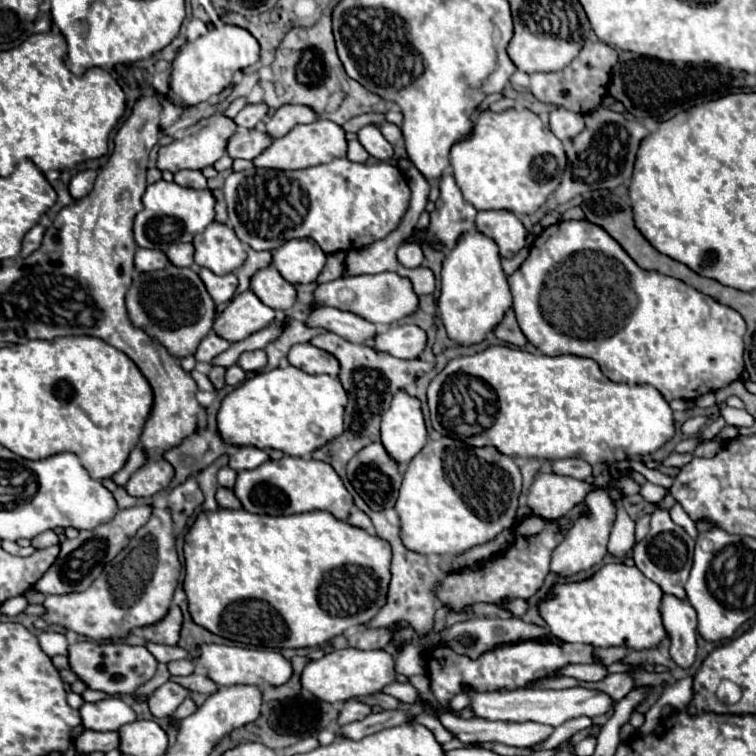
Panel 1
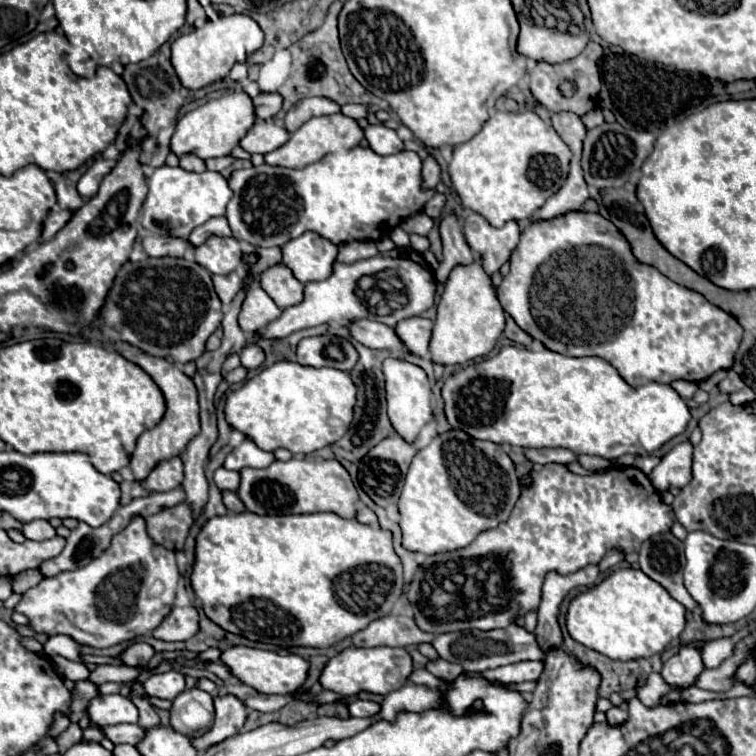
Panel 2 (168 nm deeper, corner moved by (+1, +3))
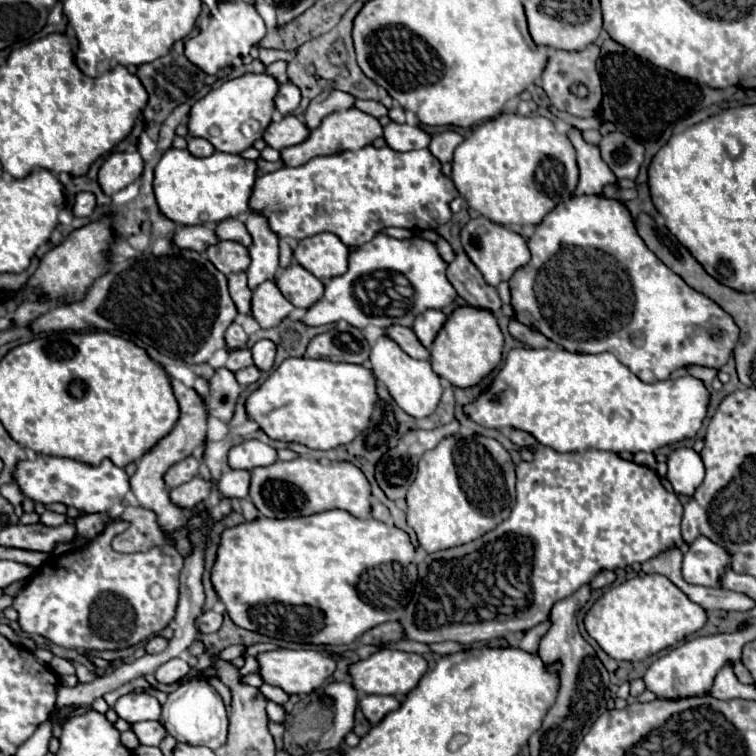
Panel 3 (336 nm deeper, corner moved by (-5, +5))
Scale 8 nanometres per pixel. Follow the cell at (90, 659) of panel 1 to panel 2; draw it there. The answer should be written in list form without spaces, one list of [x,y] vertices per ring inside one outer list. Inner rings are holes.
[[[137,642],[137,644],[131,644],[123,654],[119,654],[117,658],[123,662],[123,664],[127,664],[127,666],[145,666],[149,660],[151,660],[151,656],[155,654],[155,650],[149,646],[149,644],[145,644],[145,642]]]

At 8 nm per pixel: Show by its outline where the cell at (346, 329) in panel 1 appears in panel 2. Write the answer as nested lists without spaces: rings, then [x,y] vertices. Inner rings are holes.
[[[359,318],[357,322],[349,324],[349,334],[353,340],[361,342],[367,348],[385,348],[391,352],[405,352],[395,330],[381,322],[369,322],[367,318]]]

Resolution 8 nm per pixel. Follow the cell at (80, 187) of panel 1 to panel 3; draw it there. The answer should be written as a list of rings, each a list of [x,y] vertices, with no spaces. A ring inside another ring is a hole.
[[[111,152],[99,170],[99,184],[107,196],[133,184],[143,172],[139,152]]]

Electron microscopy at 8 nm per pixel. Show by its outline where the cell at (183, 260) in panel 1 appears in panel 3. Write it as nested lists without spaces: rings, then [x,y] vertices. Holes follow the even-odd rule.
[[[235,218],[223,220],[223,222],[217,226],[217,236],[219,236],[219,240],[239,242],[239,244],[243,244],[245,248],[251,246],[251,236],[249,236],[245,224],[239,222],[239,220],[235,220]]]

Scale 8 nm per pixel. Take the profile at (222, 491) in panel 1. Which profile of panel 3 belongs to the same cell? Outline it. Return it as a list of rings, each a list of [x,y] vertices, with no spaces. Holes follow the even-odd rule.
[[[241,498],[239,506],[241,506],[241,512],[243,512],[245,520],[255,520],[259,516],[259,510],[251,504],[251,498]]]

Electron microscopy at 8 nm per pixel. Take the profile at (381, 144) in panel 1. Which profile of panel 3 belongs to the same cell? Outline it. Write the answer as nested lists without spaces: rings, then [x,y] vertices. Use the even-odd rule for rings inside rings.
[[[391,122],[385,126],[385,140],[387,140],[387,146],[391,146],[393,150],[409,152],[409,150],[427,148],[431,142],[431,134],[427,134],[419,126]]]

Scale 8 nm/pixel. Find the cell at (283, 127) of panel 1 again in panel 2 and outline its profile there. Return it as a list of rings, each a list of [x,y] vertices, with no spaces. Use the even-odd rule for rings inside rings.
[[[303,98],[285,114],[285,130],[295,132],[313,116],[325,116],[339,112],[341,106],[329,98]]]

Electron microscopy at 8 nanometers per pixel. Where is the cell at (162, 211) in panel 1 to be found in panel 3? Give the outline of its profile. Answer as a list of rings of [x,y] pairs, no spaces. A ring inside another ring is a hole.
[[[169,148],[159,164],[155,166],[155,196],[157,204],[169,220],[175,224],[215,224],[227,218],[237,218],[249,210],[249,198],[257,178],[257,162],[247,160],[239,154],[213,152],[211,156],[199,158],[189,150]]]

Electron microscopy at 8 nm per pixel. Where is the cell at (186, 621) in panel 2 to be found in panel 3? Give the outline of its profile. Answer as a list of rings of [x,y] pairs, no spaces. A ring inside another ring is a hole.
[[[209,610],[209,612],[203,612],[199,618],[197,618],[197,628],[201,634],[211,634],[211,632],[217,632],[223,624],[223,614],[217,614],[215,610]]]

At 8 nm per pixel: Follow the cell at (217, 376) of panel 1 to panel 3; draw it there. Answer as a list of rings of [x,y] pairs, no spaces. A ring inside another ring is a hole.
[[[239,348],[239,350],[231,350],[229,352],[229,360],[227,360],[225,368],[229,368],[231,372],[237,372],[237,370],[247,368],[251,364],[253,364],[253,358],[251,358],[249,348]]]

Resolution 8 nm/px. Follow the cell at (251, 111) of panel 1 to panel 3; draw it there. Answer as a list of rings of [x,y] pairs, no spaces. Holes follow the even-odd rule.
[[[287,82],[287,84],[279,86],[275,106],[281,114],[291,114],[299,106],[299,102],[301,102],[301,90],[293,82]]]

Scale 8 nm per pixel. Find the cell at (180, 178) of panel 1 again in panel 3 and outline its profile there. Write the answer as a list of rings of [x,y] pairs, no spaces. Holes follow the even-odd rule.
[[[189,136],[187,140],[189,140],[189,152],[195,156],[211,156],[215,152],[215,148],[209,140],[203,140],[197,136]]]

